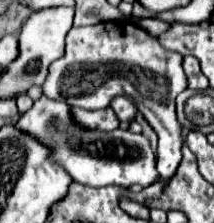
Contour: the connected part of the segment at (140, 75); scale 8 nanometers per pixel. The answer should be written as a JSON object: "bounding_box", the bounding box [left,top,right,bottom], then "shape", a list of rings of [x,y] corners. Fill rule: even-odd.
{"bounding_box":[43,23,187,179],"shape":[[[99,23],[91,27],[73,27],[67,33],[65,55],[49,65],[43,93],[51,99],[63,99],[71,107],[105,109],[115,95],[135,99],[137,109],[159,135],[157,171],[163,179],[171,179],[181,163],[181,125],[175,115],[175,97],[187,87],[181,65],[183,57],[161,47],[159,39],[135,23]],[[127,73],[127,77],[119,75]]]}

